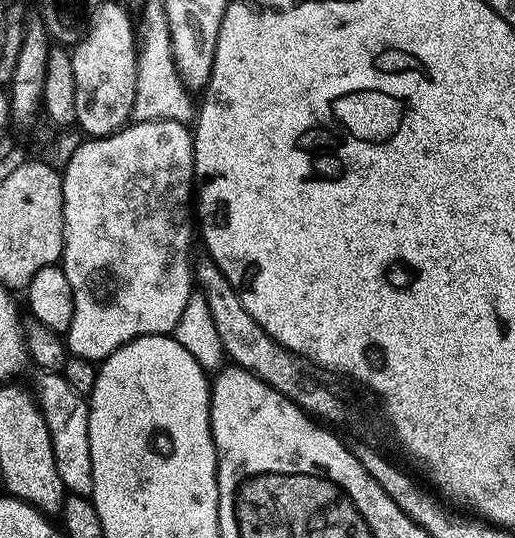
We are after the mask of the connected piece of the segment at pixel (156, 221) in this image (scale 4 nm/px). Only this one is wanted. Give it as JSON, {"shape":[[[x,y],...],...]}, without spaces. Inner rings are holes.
{"shape":[[[155,120],[155,121],[154,121],[154,122],[132,122],[132,123],[129,123],[129,124],[128,124],[128,125],[127,125],[127,126],[125,126],[125,127],[123,127],[123,128],[121,128],[121,129],[120,129],[120,131],[118,131],[118,132],[116,132],[116,133],[114,133],[114,135],[113,135],[113,136],[97,136],[97,137],[95,137],[95,138],[84,138],[84,139],[81,139],[81,140],[80,140],[80,141],[79,141],[79,143],[77,143],[77,145],[76,145],[76,148],[75,148],[75,149],[73,149],[73,151],[72,151],[72,153],[71,153],[71,154],[70,154],[70,155],[69,155],[69,156],[68,156],[68,158],[67,158],[67,159],[66,159],[66,163],[65,163],[65,164],[64,164],[64,165],[63,165],[63,168],[62,168],[62,178],[61,178],[61,182],[62,182],[62,202],[63,202],[63,203],[64,203],[64,252],[63,252],[63,257],[62,257],[62,267],[63,267],[63,269],[64,269],[64,273],[65,273],[65,274],[66,274],[66,282],[70,282],[70,290],[71,290],[71,291],[72,291],[72,297],[73,297],[73,298],[74,298],[74,318],[73,318],[73,319],[72,319],[72,321],[71,321],[71,322],[70,322],[70,326],[69,326],[69,327],[68,327],[68,330],[67,330],[67,333],[66,333],[66,348],[67,348],[67,351],[68,351],[68,352],[69,352],[69,353],[71,353],[71,355],[74,355],[74,356],[77,356],[77,357],[78,357],[78,358],[82,358],[82,359],[83,359],[83,360],[90,360],[90,361],[93,361],[93,362],[103,362],[103,361],[104,361],[104,359],[105,359],[105,358],[107,358],[107,356],[109,356],[109,355],[110,355],[110,354],[114,354],[114,350],[118,350],[118,349],[119,349],[119,348],[121,348],[121,347],[122,347],[122,346],[126,346],[126,345],[127,345],[127,344],[128,344],[128,343],[129,343],[129,342],[130,342],[130,341],[131,341],[131,340],[136,340],[136,339],[137,339],[137,338],[138,338],[138,337],[140,337],[140,336],[162,336],[162,335],[165,335],[165,334],[172,334],[172,333],[175,333],[175,330],[176,330],[176,327],[177,327],[177,326],[178,326],[178,318],[182,318],[182,310],[186,310],[186,302],[187,302],[187,301],[188,301],[188,300],[189,300],[189,299],[190,299],[190,298],[191,298],[191,297],[192,297],[192,293],[193,293],[193,291],[194,291],[194,281],[193,281],[193,279],[192,279],[192,265],[193,265],[193,263],[194,263],[194,251],[193,251],[193,252],[192,252],[192,236],[193,236],[193,240],[194,240],[194,224],[193,224],[193,221],[192,221],[192,224],[191,224],[191,222],[190,222],[190,221],[188,221],[188,212],[189,212],[189,216],[190,216],[190,209],[191,209],[191,208],[192,208],[192,207],[193,207],[193,204],[194,204],[194,177],[195,177],[195,174],[196,174],[196,155],[195,155],[195,154],[194,154],[194,146],[193,146],[193,145],[192,145],[192,141],[193,141],[193,139],[194,139],[194,132],[193,132],[193,129],[192,129],[192,128],[191,128],[191,127],[189,127],[189,125],[187,125],[187,124],[179,124],[179,123],[178,123],[178,122],[174,122],[174,121],[173,121],[173,120]]]}

